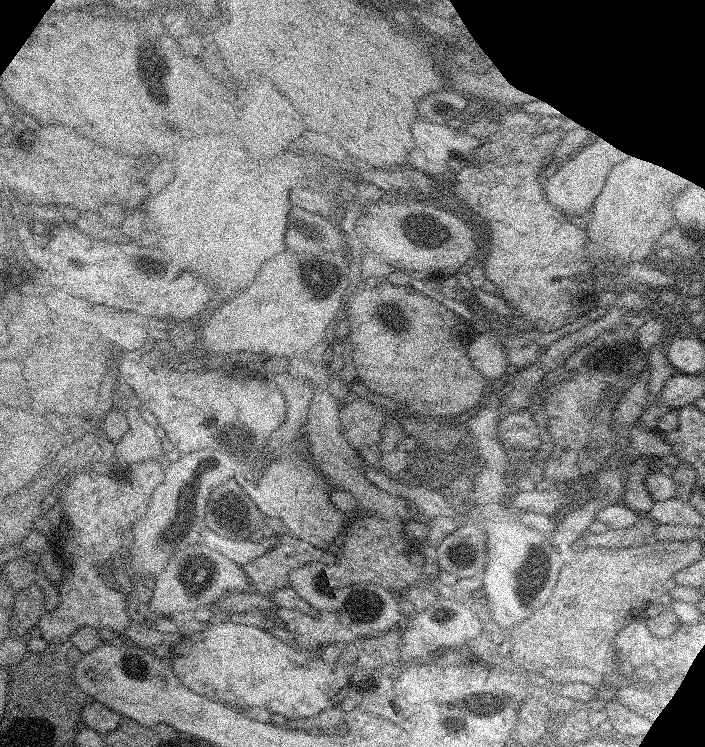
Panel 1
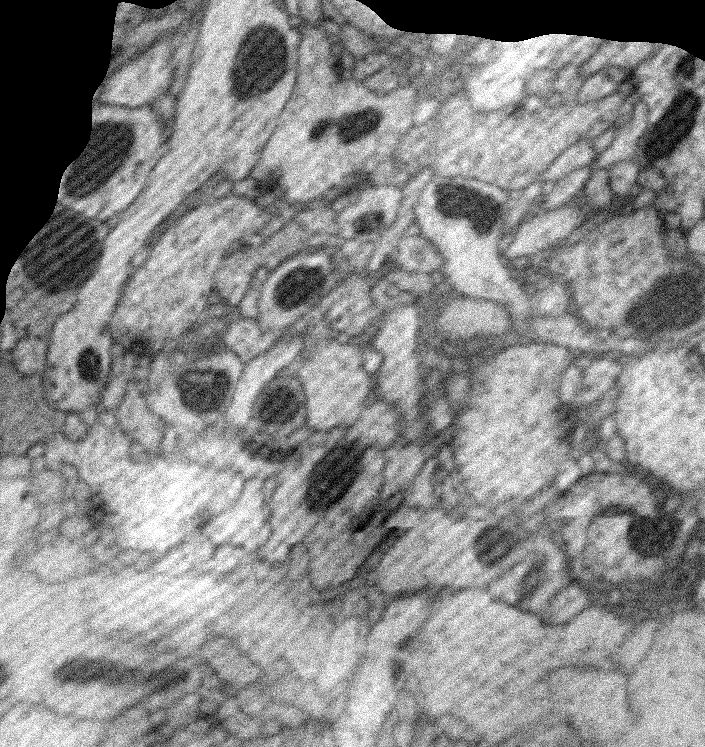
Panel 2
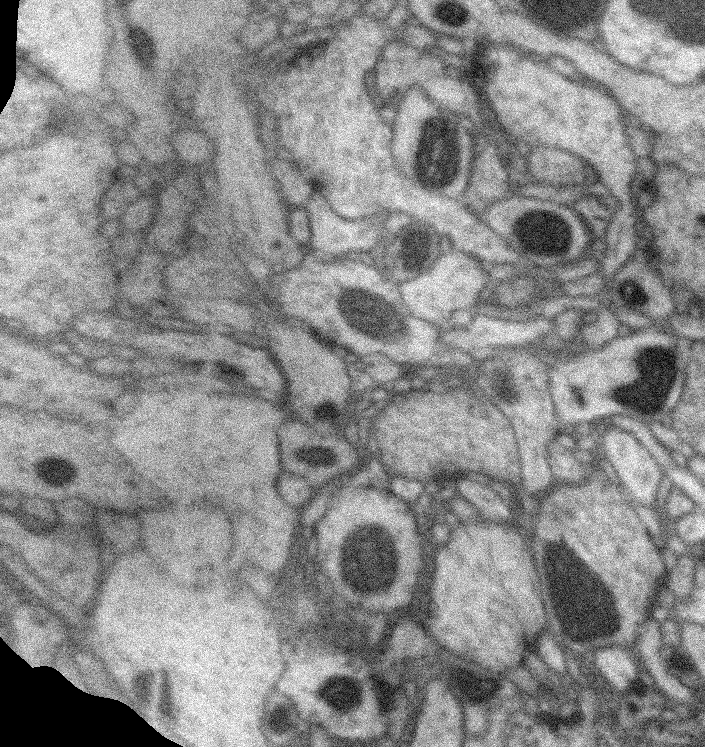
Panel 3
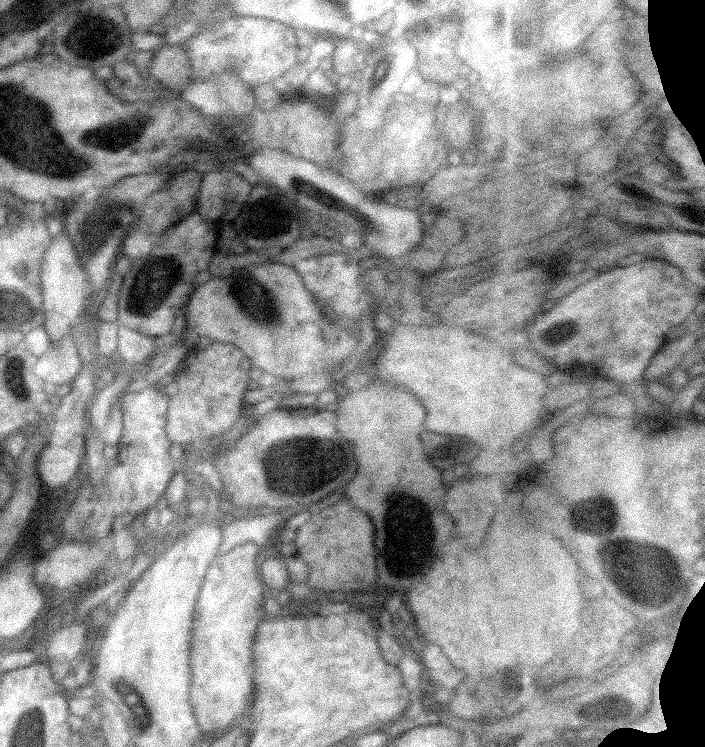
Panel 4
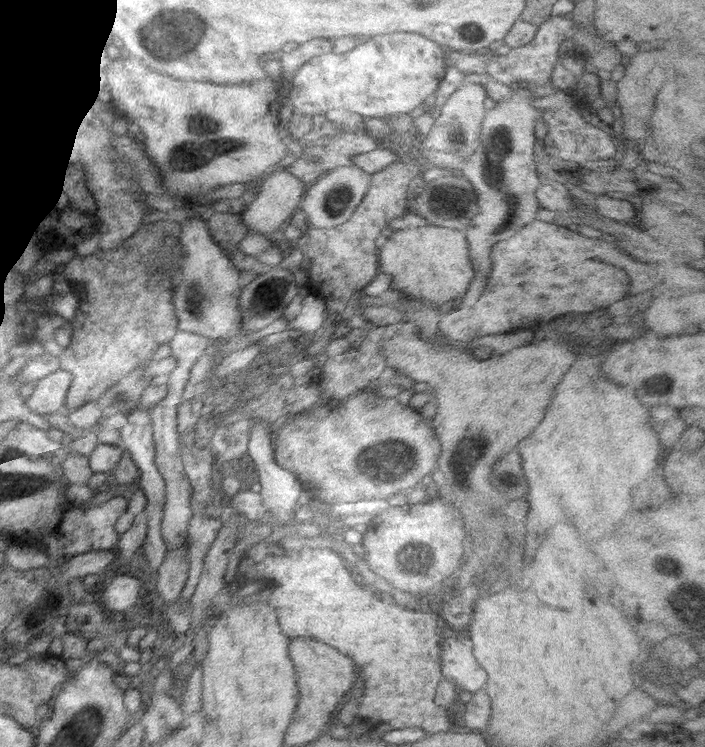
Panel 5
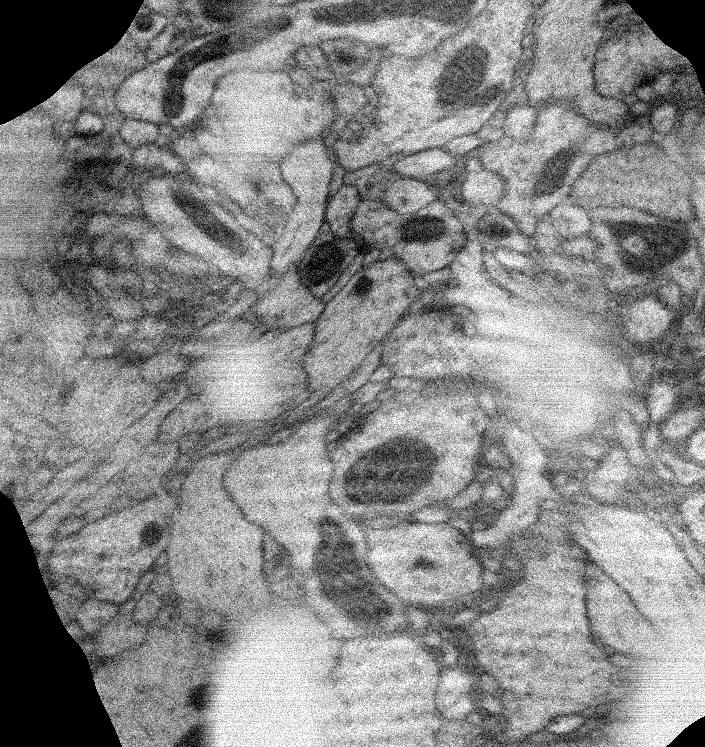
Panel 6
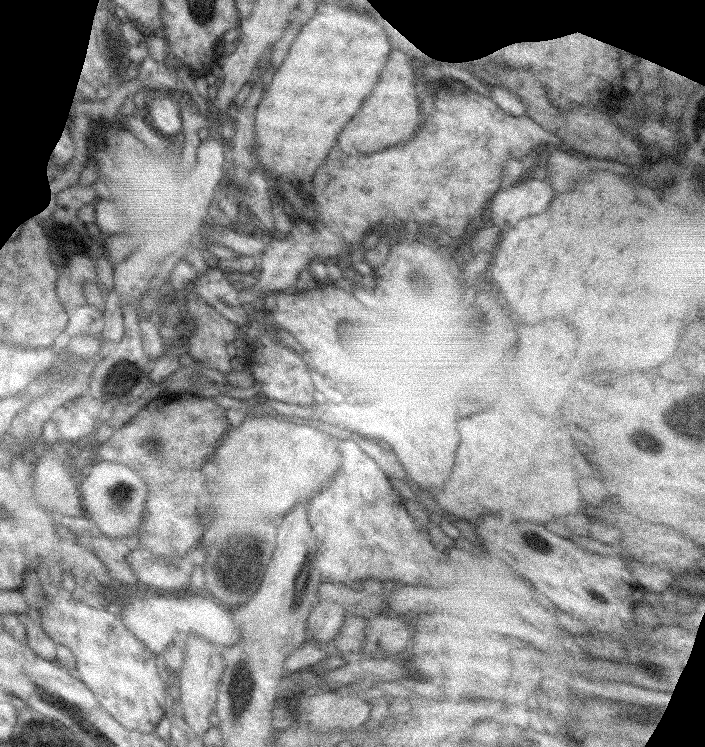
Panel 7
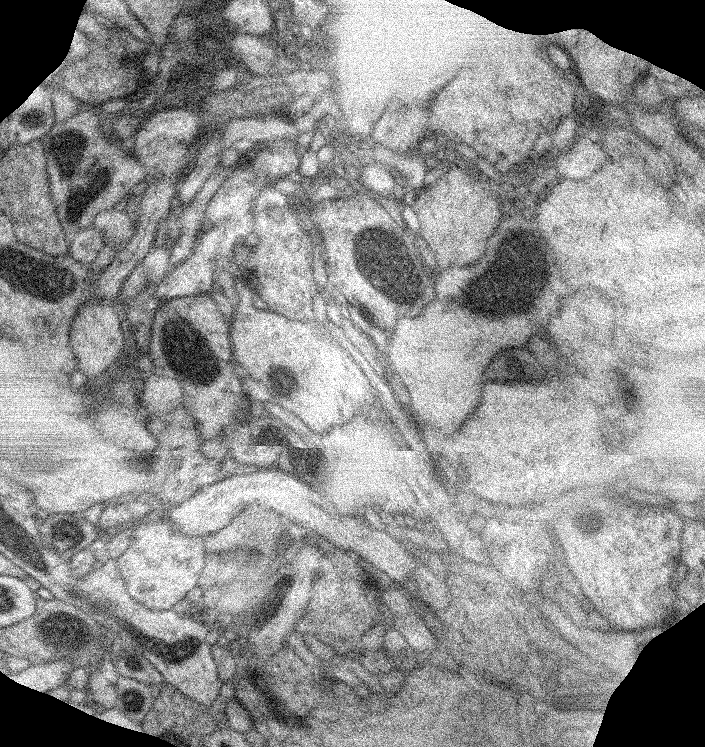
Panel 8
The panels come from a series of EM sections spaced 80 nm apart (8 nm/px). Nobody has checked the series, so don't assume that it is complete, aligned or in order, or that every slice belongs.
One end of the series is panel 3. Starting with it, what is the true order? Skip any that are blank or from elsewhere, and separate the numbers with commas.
3, 2, 1, 5, 7, 6, 8, 4

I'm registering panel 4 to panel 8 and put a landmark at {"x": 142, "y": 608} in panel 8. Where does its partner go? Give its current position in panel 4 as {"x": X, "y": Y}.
{"x": 261, "y": 14}

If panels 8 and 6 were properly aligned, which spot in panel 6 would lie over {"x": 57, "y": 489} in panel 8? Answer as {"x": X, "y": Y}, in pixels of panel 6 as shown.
{"x": 407, "y": 74}

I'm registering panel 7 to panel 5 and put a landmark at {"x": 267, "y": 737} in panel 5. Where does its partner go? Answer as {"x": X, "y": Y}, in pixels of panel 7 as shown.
{"x": 373, "y": 46}

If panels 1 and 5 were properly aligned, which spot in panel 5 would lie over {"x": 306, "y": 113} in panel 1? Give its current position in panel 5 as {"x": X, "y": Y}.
{"x": 538, "y": 608}

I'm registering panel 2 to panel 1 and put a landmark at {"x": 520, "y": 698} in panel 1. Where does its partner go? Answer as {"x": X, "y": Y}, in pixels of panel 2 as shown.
{"x": 379, "y": 115}

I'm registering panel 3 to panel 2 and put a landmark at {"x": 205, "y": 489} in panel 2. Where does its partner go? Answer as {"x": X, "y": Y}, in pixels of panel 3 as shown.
{"x": 346, "y": 175}

